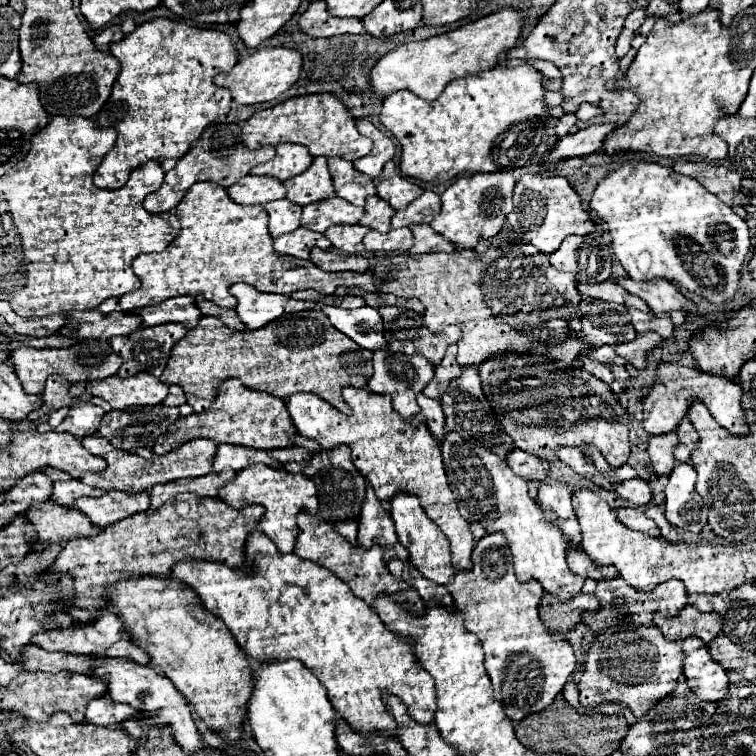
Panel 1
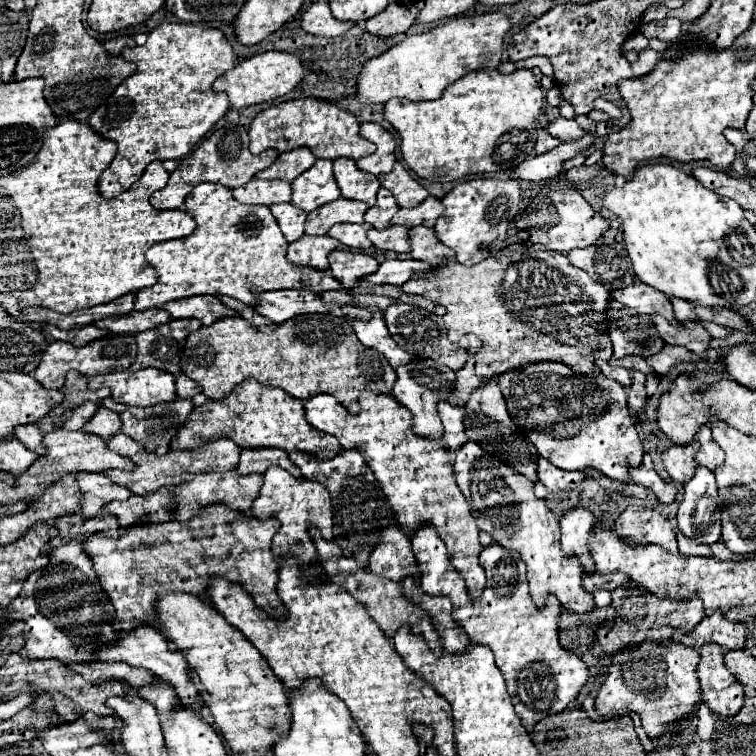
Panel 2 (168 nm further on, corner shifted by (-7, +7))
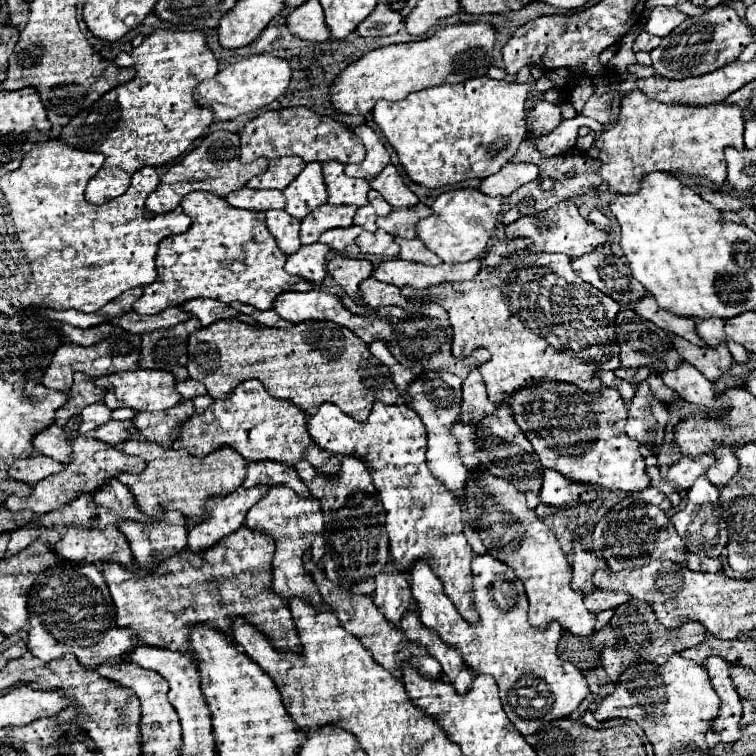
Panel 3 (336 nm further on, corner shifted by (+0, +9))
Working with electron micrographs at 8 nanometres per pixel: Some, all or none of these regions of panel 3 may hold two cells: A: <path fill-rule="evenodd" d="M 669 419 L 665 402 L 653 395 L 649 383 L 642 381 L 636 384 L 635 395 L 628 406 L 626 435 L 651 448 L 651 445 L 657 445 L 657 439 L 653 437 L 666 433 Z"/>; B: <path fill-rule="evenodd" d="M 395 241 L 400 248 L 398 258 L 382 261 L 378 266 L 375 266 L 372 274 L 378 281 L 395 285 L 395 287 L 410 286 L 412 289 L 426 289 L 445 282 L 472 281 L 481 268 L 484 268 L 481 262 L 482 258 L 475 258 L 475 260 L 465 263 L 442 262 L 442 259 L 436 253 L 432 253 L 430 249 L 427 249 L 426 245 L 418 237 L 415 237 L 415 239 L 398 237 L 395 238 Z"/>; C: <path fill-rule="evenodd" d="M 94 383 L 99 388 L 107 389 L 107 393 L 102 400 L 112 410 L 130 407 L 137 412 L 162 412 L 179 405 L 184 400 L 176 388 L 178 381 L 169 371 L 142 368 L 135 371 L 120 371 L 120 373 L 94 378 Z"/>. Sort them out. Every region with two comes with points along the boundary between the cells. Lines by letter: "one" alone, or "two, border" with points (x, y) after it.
A: one
B: two, border (398, 258), (432, 265), (442, 262)
C: one

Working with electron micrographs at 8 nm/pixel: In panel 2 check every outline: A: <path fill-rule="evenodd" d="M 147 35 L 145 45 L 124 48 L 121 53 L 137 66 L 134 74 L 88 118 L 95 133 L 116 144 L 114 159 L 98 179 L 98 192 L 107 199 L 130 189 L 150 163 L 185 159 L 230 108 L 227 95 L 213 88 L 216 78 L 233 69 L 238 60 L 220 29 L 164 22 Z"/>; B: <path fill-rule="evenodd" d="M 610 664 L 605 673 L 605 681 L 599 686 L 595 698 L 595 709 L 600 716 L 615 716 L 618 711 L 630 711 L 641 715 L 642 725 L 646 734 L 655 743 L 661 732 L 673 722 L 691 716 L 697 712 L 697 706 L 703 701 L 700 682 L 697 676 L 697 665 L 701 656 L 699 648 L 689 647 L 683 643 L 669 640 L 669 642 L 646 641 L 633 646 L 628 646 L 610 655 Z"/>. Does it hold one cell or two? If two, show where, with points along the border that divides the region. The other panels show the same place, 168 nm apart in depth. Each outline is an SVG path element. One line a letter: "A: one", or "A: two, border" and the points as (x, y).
A: one
B: one

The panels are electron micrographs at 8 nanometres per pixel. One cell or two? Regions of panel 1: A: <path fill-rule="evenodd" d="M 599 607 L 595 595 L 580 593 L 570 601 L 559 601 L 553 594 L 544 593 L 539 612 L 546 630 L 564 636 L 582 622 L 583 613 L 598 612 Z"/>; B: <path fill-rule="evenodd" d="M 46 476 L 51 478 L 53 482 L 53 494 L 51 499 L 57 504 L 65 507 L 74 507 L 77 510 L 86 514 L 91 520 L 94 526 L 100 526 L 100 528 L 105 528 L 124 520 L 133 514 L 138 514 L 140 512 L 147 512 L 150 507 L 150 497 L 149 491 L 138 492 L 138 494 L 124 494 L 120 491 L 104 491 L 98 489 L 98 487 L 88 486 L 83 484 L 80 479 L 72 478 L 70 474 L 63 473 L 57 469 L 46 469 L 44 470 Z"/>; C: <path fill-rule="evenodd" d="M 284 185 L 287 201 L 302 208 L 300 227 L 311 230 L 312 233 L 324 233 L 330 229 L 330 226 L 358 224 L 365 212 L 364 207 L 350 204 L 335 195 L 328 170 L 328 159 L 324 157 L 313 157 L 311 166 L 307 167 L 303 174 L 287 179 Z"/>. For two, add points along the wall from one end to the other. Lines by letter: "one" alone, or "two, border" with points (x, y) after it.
A: one
B: two, border (105, 493), (97, 496), (79, 497), (74, 502), (74, 506)
C: two, border (335, 196), (325, 200), (314, 201), (302, 208)

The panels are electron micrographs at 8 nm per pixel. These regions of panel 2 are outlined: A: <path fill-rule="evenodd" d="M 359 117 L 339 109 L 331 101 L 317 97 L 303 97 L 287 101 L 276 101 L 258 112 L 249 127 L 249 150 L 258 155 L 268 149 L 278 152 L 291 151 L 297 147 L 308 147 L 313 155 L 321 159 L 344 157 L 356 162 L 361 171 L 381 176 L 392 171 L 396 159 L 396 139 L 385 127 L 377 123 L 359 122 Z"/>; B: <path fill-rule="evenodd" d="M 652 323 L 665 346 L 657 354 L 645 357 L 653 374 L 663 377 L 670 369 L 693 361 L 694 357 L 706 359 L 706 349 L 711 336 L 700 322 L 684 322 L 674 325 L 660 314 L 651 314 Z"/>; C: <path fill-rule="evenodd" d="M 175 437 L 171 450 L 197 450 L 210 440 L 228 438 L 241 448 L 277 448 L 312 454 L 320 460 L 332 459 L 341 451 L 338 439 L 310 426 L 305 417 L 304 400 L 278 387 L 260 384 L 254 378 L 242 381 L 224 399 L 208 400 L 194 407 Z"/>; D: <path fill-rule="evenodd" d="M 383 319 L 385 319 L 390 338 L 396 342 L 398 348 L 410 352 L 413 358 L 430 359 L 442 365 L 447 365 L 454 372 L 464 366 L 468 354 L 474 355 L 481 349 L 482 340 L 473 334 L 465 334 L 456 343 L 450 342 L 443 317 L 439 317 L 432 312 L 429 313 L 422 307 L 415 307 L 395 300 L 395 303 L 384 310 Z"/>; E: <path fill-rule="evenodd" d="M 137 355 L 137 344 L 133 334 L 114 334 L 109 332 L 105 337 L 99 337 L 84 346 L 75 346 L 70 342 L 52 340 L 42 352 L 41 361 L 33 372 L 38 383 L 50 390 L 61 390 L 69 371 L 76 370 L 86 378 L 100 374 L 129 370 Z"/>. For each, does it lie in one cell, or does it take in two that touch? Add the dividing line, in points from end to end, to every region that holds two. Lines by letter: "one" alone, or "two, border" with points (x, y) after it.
A: two, border (361, 123), (359, 132), (370, 140), (376, 148), (355, 161)
B: two, border (665, 344), (684, 346), (694, 356)
C: one
D: one
E: one

